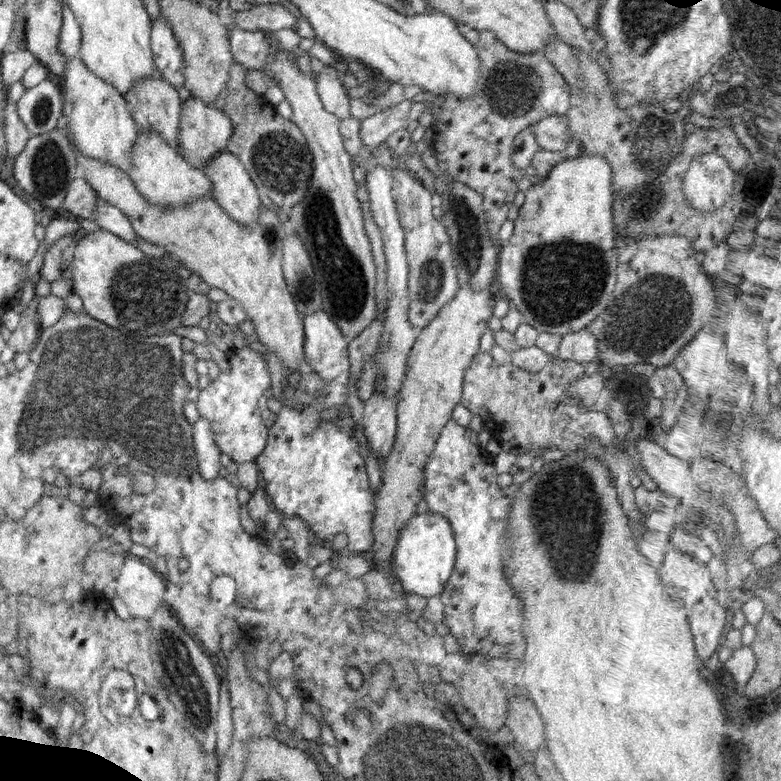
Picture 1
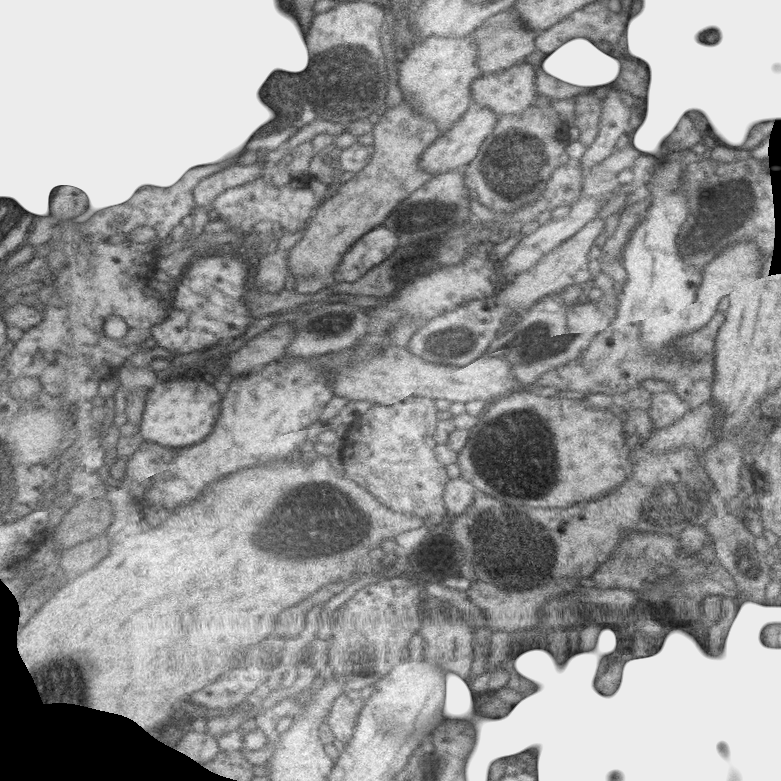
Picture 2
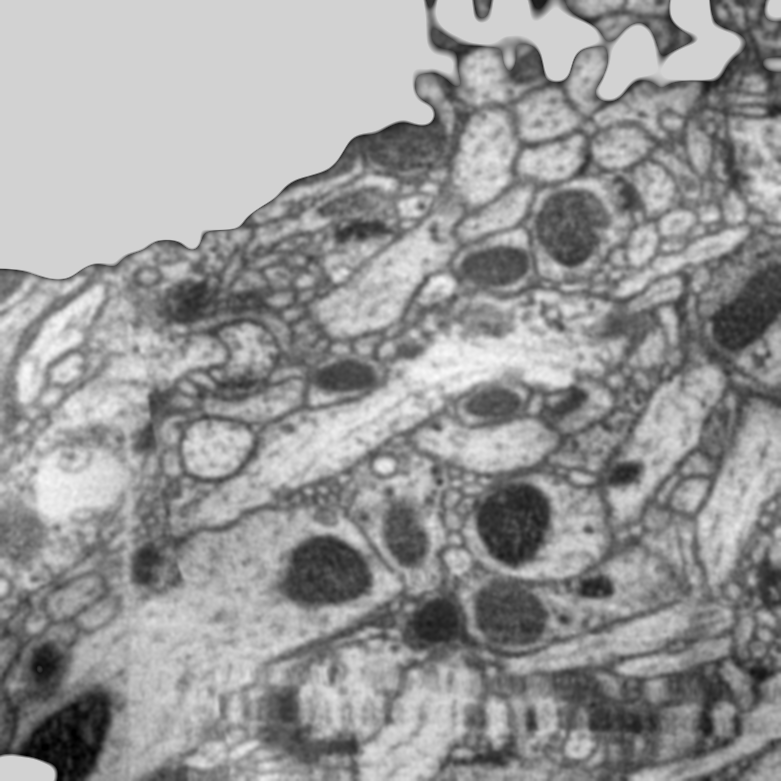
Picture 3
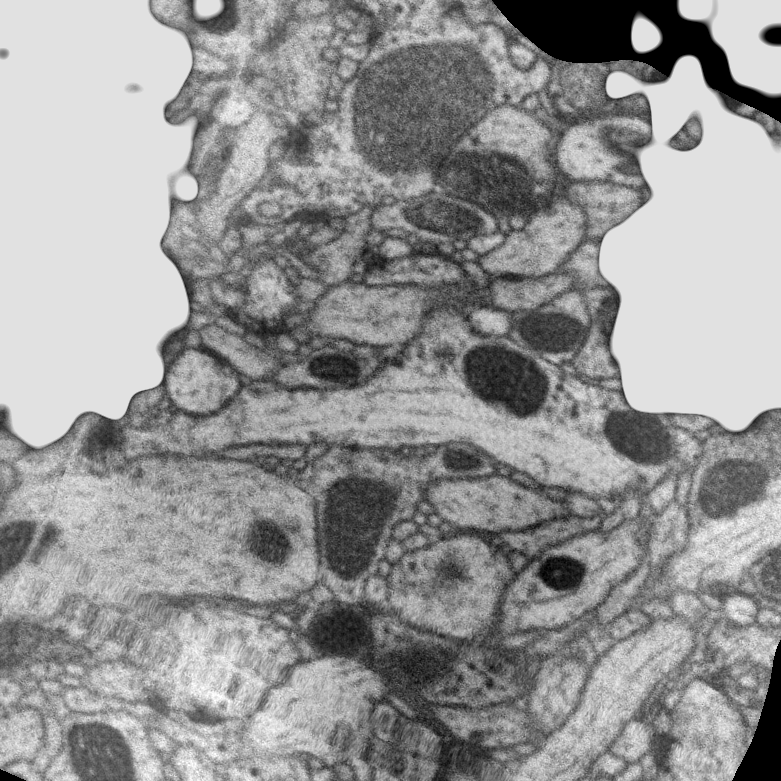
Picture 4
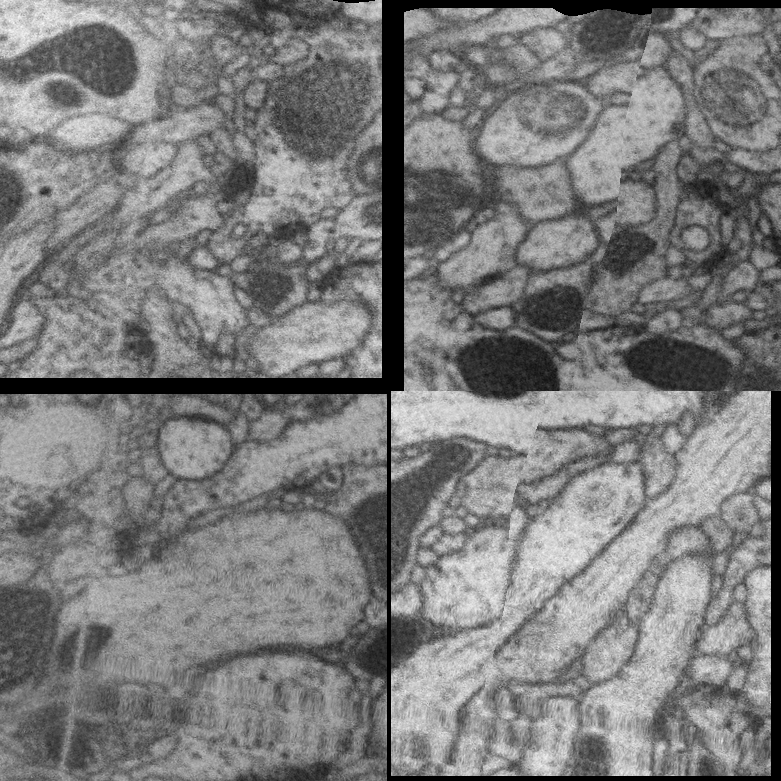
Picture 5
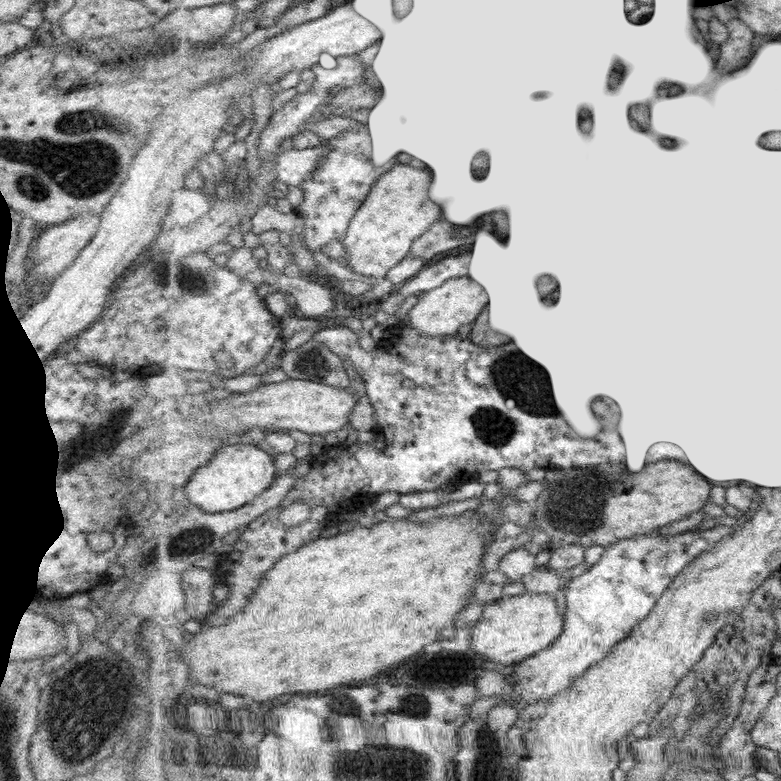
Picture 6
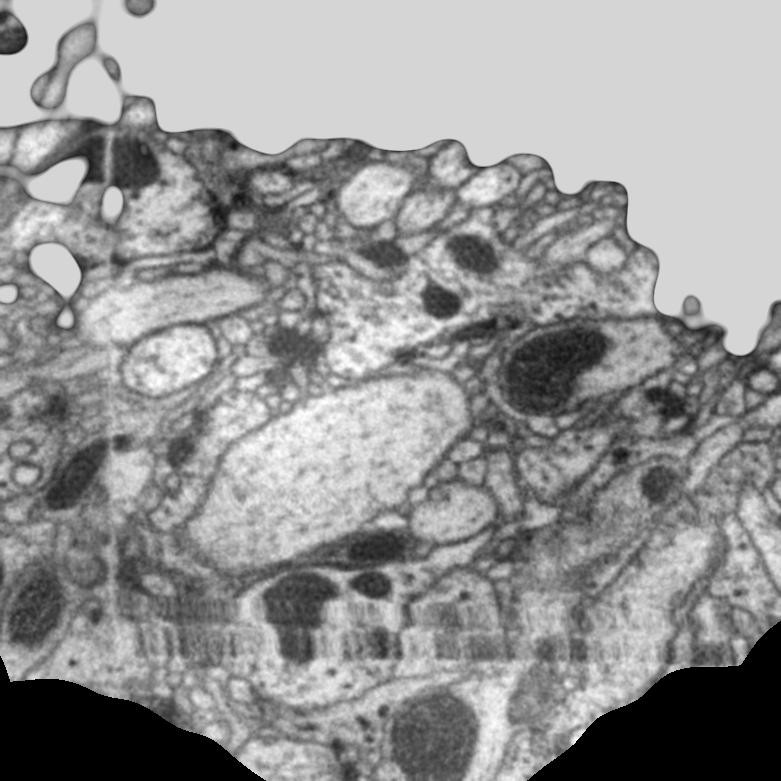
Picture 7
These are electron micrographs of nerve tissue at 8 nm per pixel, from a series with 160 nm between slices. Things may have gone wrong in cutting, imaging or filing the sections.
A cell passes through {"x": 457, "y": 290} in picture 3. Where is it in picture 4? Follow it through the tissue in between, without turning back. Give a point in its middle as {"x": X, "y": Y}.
{"x": 489, "y": 322}

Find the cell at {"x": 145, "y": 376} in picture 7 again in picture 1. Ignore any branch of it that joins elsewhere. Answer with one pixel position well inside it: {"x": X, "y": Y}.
{"x": 425, "y": 555}

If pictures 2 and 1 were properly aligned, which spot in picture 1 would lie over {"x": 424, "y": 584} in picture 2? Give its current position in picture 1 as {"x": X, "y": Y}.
{"x": 657, "y": 410}

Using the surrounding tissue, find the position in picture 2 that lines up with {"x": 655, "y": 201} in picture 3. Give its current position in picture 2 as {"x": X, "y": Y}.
{"x": 597, "y": 134}

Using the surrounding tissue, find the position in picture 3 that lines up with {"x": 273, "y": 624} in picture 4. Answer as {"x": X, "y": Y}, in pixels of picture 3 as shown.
{"x": 374, "y": 641}

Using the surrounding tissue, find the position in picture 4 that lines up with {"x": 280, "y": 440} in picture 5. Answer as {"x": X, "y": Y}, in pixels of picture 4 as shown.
{"x": 282, "y": 393}

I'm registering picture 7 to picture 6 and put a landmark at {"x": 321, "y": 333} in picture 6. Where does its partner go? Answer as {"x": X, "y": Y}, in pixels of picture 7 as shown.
{"x": 259, "y": 214}

